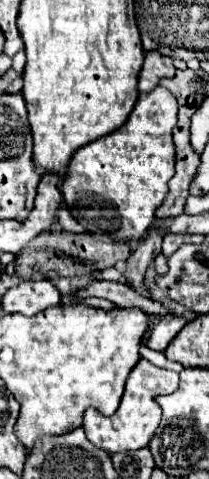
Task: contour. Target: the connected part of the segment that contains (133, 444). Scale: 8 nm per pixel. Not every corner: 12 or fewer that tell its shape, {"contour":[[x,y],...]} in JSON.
{"contour":[[141,359],[111,417],[91,407],[83,429],[107,453],[147,447],[161,421],[157,397],[177,373]]}

